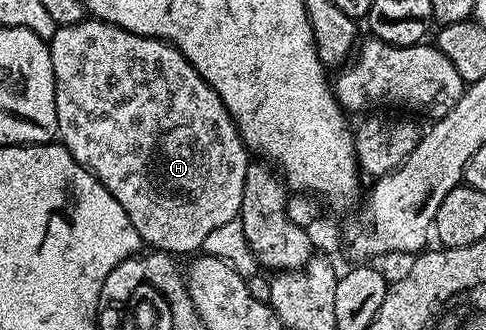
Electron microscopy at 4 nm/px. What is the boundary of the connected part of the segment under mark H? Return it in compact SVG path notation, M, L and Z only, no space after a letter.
M84 18L79 24L64 24L54 29L53 38L48 41L50 46L50 57L52 58L52 74L54 75L54 89L56 90L56 118L58 119L58 136L63 148L66 148L80 162L80 166L88 169L94 177L100 181L124 206L132 226L136 226L136 234L140 234L143 245L160 252L179 254L178 252L190 252L194 254L202 247L202 243L208 234L218 226L226 222L238 219L240 202L244 198L244 174L252 162L248 155L246 143L243 142L234 119L228 114L224 102L200 78L200 74L180 54L180 50L174 47L169 40L157 40L154 36L141 36L132 34L115 24L106 24L103 20Z

